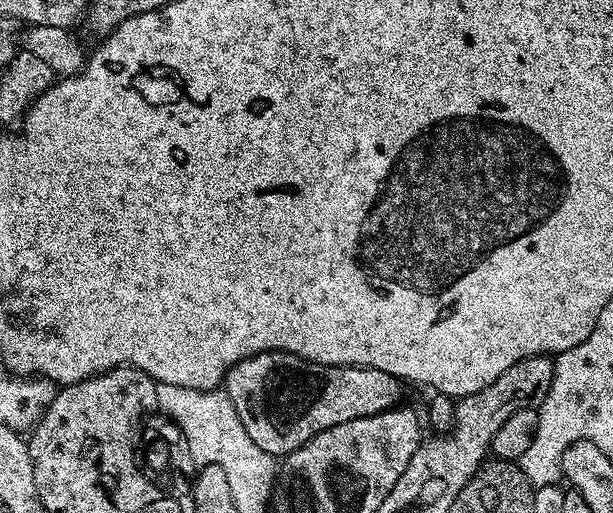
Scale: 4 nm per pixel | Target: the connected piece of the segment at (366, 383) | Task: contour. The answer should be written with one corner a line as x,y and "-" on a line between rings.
290,352
248,356
223,381
223,391
251,442
275,458
288,457
323,430
398,407
402,403
401,388
402,381
383,370
315,364

